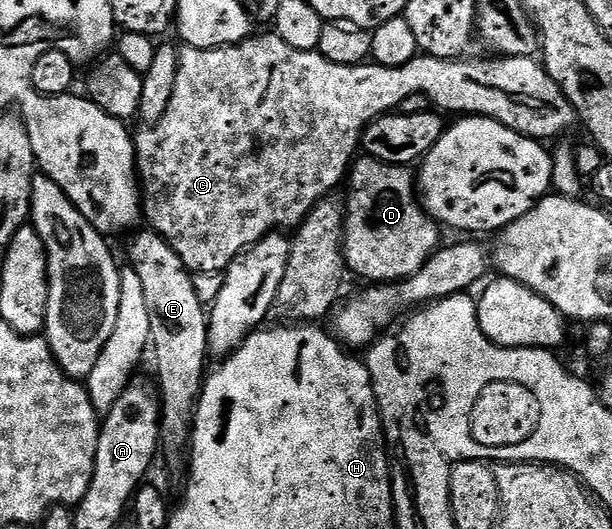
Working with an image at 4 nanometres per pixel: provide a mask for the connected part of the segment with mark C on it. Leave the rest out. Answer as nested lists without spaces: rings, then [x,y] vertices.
[[[269,31],[266,37],[250,35],[245,41],[237,45],[228,45],[222,49],[190,49],[182,48],[177,54],[177,74],[175,75],[175,91],[171,91],[171,103],[167,112],[159,118],[154,125],[142,128],[142,133],[136,134],[133,151],[135,154],[135,172],[139,178],[141,191],[141,204],[143,217],[148,228],[164,239],[183,259],[183,263],[193,273],[220,273],[233,262],[245,249],[250,249],[259,239],[274,231],[293,231],[305,220],[313,208],[319,202],[326,200],[329,193],[337,184],[339,186],[346,180],[350,166],[359,153],[359,142],[365,134],[365,128],[376,117],[384,117],[392,114],[403,99],[411,99],[411,95],[423,95],[428,99],[430,106],[438,110],[446,109],[453,115],[472,115],[474,117],[489,117],[492,121],[498,121],[521,133],[524,137],[534,139],[546,139],[545,137],[557,137],[565,133],[574,124],[578,124],[577,112],[573,109],[563,91],[551,79],[551,75],[545,70],[544,64],[533,57],[503,57],[498,56],[497,61],[469,61],[470,59],[439,59],[438,57],[426,57],[418,55],[412,57],[407,63],[399,67],[387,67],[376,63],[362,63],[360,65],[340,65],[331,63],[322,53],[316,51],[299,51],[277,36],[276,32]]]

